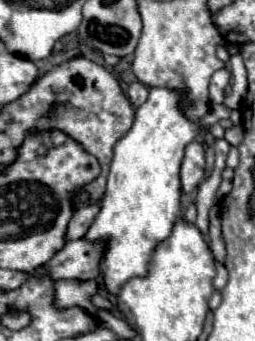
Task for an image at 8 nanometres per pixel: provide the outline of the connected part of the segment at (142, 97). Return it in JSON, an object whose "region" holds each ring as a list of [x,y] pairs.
{"region":[[[136,81],[136,83],[128,85],[128,99],[132,101],[134,107],[140,107],[146,101],[146,97],[148,97],[148,89],[142,83]]]}

